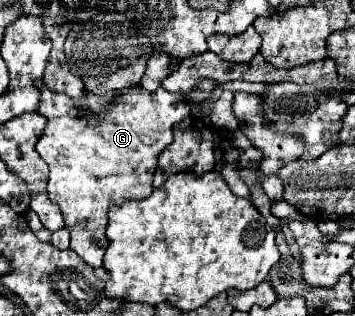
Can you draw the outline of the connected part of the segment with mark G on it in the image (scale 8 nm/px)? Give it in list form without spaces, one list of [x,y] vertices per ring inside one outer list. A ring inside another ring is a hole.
[[[43,87],[37,105],[37,111],[47,119],[35,151],[51,171],[47,183],[49,199],[63,213],[65,227],[71,233],[71,249],[93,268],[103,265],[109,205],[145,199],[153,193],[151,183],[157,159],[173,141],[173,127],[191,115],[191,105],[185,97],[173,95],[163,87],[157,91],[129,87],[119,93],[103,97],[87,93],[71,99]]]

